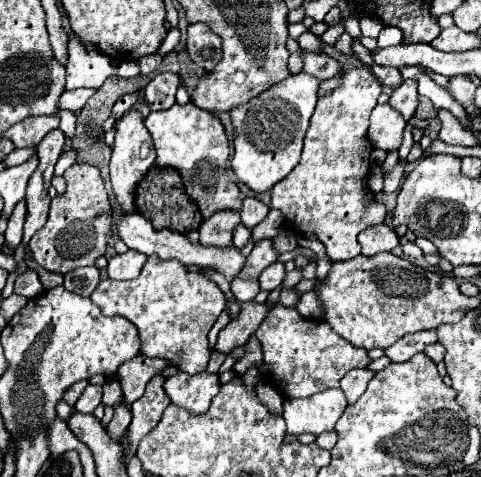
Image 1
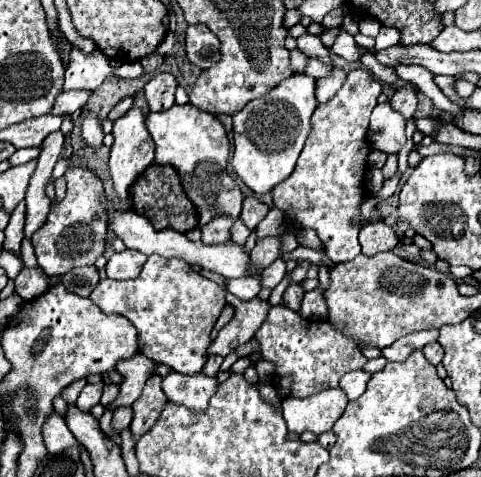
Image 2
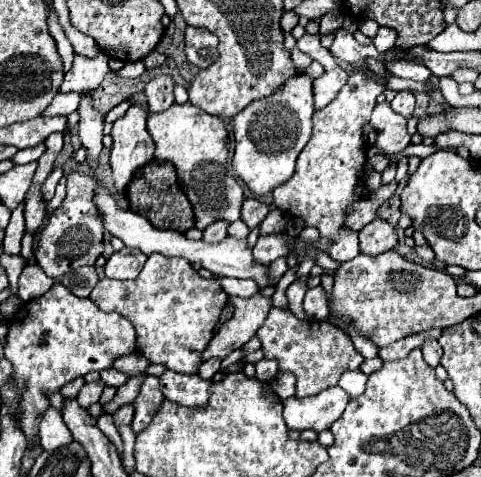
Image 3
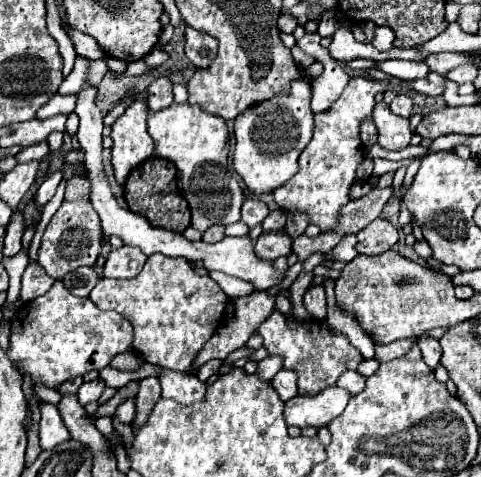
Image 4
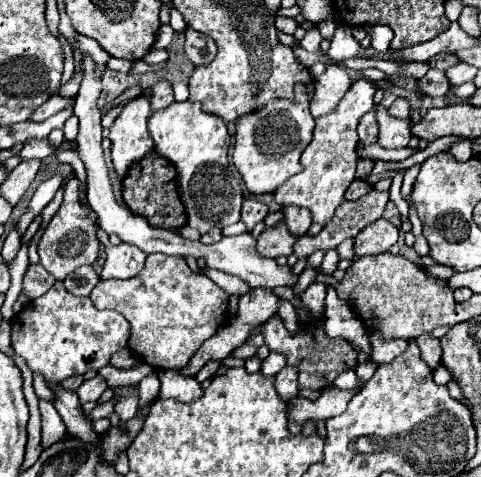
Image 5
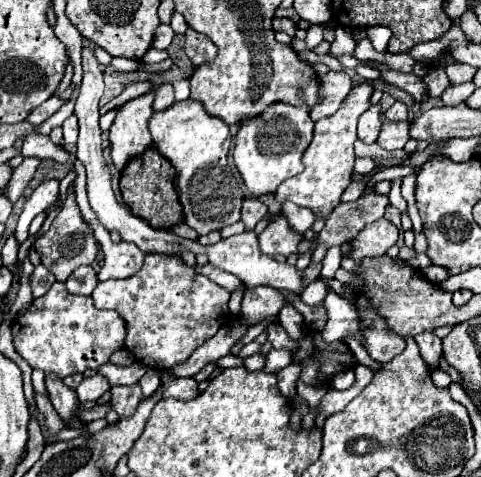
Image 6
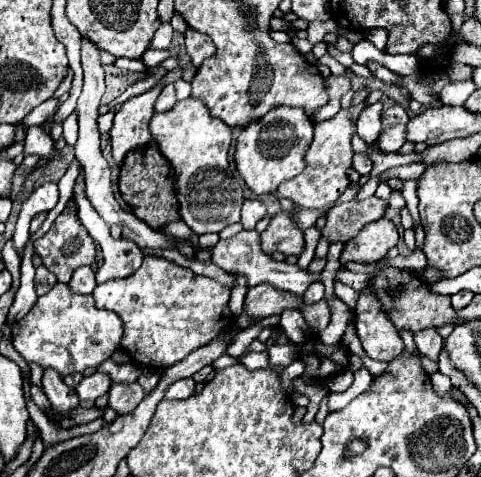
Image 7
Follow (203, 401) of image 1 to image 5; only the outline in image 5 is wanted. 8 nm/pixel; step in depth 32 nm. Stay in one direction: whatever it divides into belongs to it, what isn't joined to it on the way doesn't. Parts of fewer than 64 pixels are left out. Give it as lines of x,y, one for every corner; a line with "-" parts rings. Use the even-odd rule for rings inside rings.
160,370
158,378
162,382
160,388
162,398
174,398
178,402
194,402
204,394
196,378
180,376
176,370

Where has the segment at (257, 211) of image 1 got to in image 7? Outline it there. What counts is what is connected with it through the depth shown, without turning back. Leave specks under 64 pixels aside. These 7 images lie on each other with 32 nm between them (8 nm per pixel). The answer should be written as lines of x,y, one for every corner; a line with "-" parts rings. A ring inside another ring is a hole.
244,200
242,206
242,226
244,230
252,230
256,226
258,220
262,220
266,216
266,206
260,200

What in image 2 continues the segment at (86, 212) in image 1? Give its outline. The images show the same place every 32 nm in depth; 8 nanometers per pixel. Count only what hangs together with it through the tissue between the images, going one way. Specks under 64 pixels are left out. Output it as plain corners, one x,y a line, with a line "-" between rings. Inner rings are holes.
68,168
64,176
68,182
66,198
50,208
46,224
32,236
38,266
46,272
46,276
64,276
72,268
94,264
96,258
104,254
108,234
106,212
100,202
104,188
98,176
86,168

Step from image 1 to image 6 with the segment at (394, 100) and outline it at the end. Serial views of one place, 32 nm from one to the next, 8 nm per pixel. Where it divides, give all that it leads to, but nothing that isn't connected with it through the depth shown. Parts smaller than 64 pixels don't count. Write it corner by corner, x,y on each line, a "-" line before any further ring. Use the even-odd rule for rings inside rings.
394,102
386,112
384,118
390,122
408,122
408,108
402,102

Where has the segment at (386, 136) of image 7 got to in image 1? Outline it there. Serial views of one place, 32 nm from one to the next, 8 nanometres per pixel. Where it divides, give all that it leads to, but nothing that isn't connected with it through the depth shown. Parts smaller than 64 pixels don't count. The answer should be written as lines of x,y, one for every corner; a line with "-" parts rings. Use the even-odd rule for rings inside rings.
378,104
370,114
370,130
368,138
374,148
392,152
402,144
406,120
400,112
396,112
390,104

